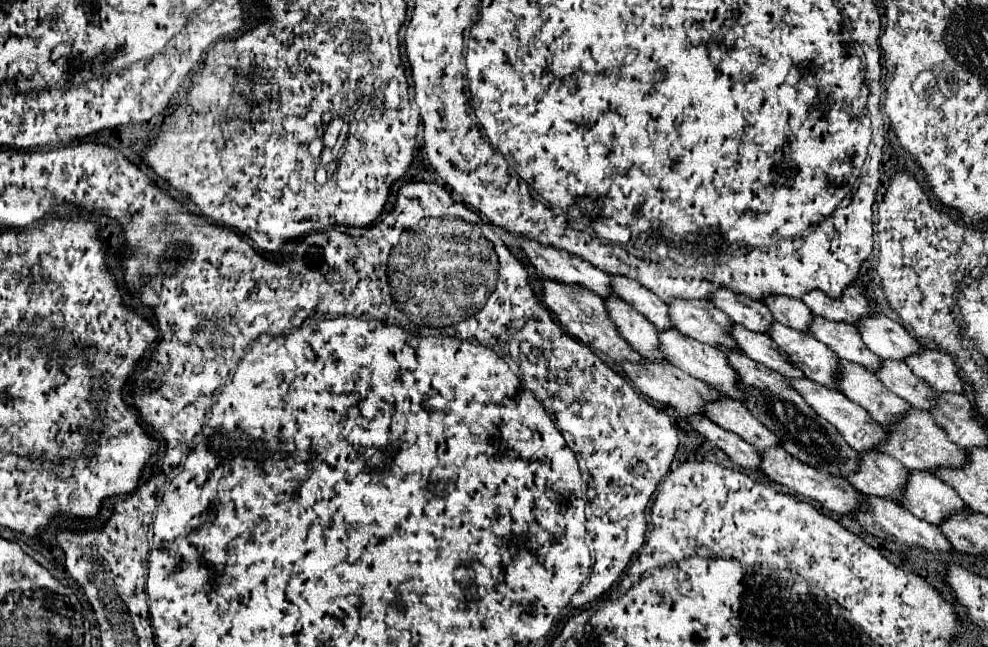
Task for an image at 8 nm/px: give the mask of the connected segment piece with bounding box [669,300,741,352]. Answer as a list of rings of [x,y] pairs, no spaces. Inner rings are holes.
[[[677,300],[677,304],[669,304],[669,314],[673,316],[675,328],[683,336],[689,336],[689,338],[693,338],[701,344],[709,344],[713,348],[723,346],[729,352],[741,352],[737,342],[729,336],[729,332],[733,328],[733,322],[717,306],[713,306],[713,304],[693,304],[693,300]]]

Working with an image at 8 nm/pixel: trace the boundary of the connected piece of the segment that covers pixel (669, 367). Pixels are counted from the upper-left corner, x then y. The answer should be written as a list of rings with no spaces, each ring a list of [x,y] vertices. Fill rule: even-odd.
[[[645,360],[645,364],[649,364],[649,372],[645,372],[645,368],[633,368],[633,364],[623,364],[623,370],[631,378],[631,382],[635,384],[635,388],[639,392],[649,396],[651,400],[657,400],[657,402],[673,408],[677,412],[677,416],[681,416],[683,420],[687,420],[689,416],[703,414],[703,408],[707,402],[721,400],[717,390],[713,392],[711,386],[685,374],[681,368],[675,368],[671,362],[647,362]]]

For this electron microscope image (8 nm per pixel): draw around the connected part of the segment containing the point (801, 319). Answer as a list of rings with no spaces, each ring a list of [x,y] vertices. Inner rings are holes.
[[[773,296],[767,306],[773,312],[773,318],[797,332],[809,334],[809,324],[813,320],[813,314],[809,308],[799,300],[787,300],[787,296]]]

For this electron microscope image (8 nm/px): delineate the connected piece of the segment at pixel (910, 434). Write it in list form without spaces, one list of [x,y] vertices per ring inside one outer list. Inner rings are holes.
[[[911,408],[909,416],[905,416],[905,420],[895,426],[895,430],[887,432],[887,442],[883,442],[879,448],[909,470],[937,472],[945,468],[963,468],[967,464],[967,450],[951,442],[947,432],[943,428],[937,428],[937,422],[931,414],[925,414],[917,408]]]

